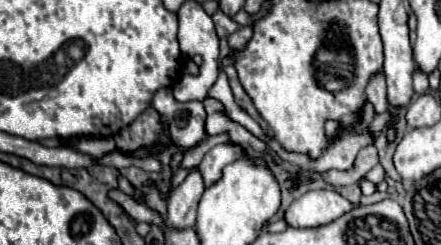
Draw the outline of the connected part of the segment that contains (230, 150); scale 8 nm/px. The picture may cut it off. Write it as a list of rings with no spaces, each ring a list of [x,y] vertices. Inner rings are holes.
[[[219,144],[219,146],[213,146],[203,156],[203,160],[199,164],[199,172],[201,172],[205,188],[221,178],[221,170],[227,164],[231,164],[231,162],[235,162],[239,158],[247,158],[247,156],[249,154],[241,146],[237,146],[237,144]]]

